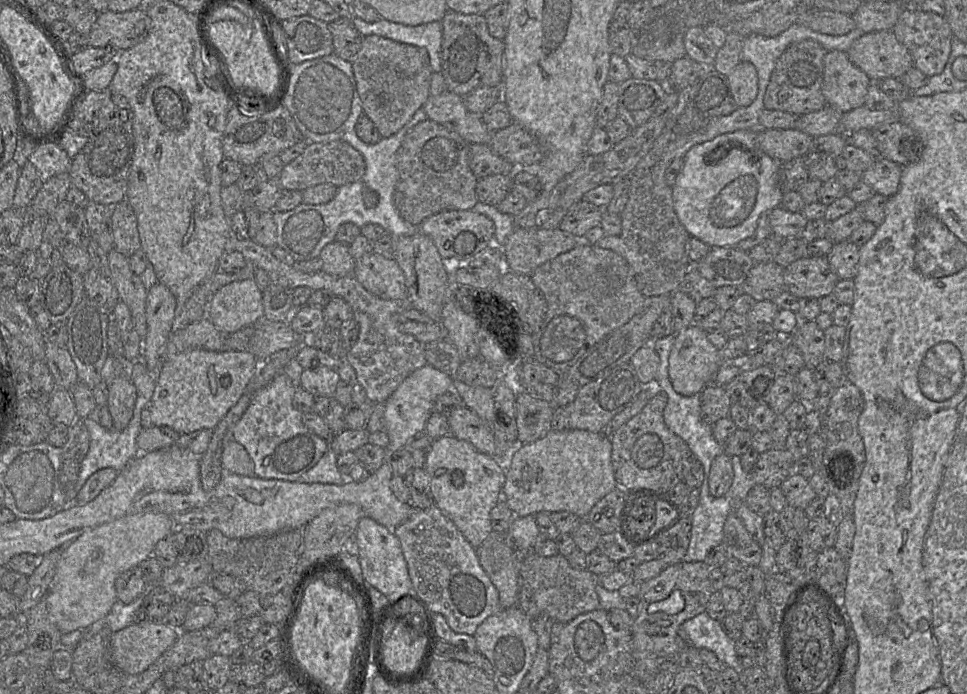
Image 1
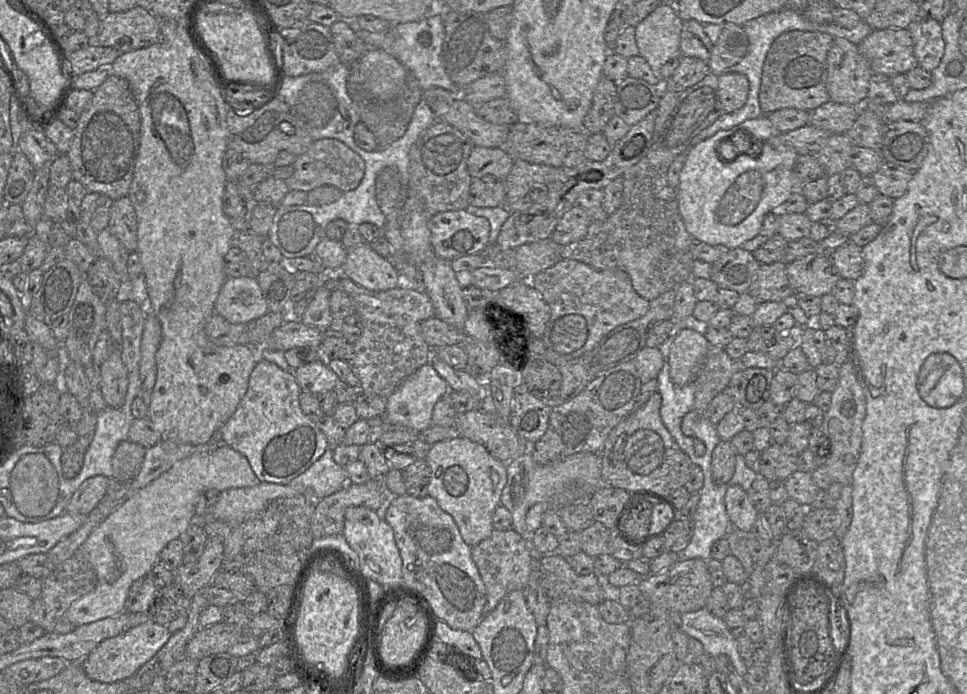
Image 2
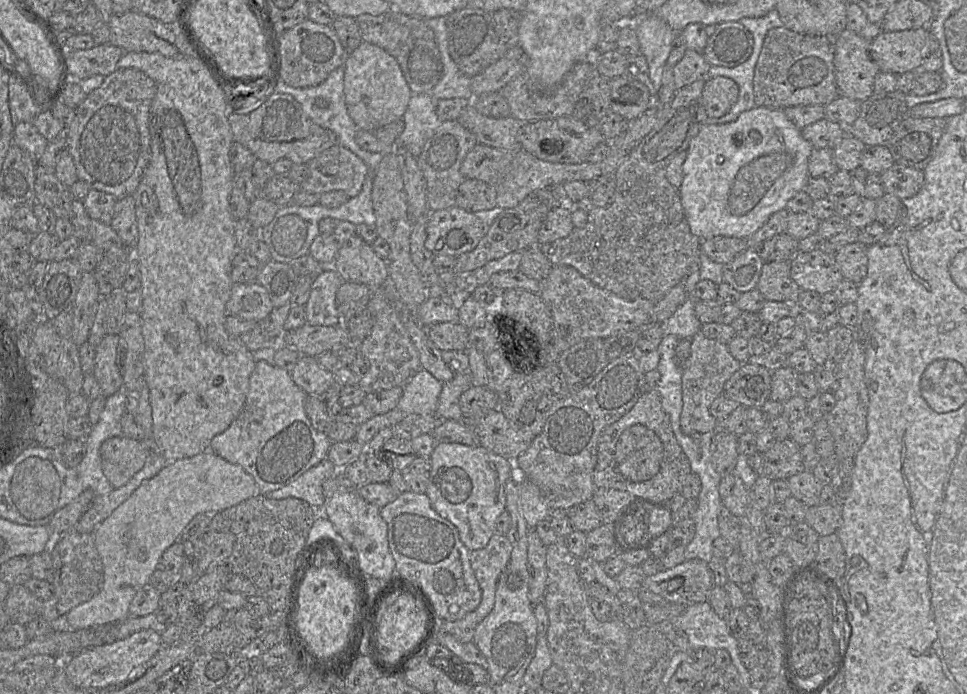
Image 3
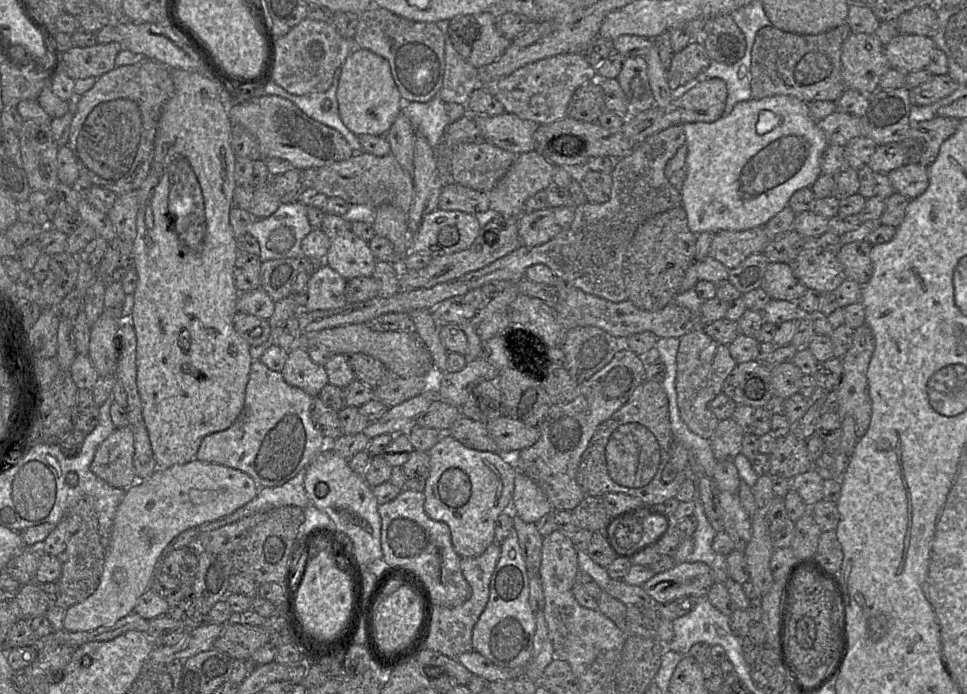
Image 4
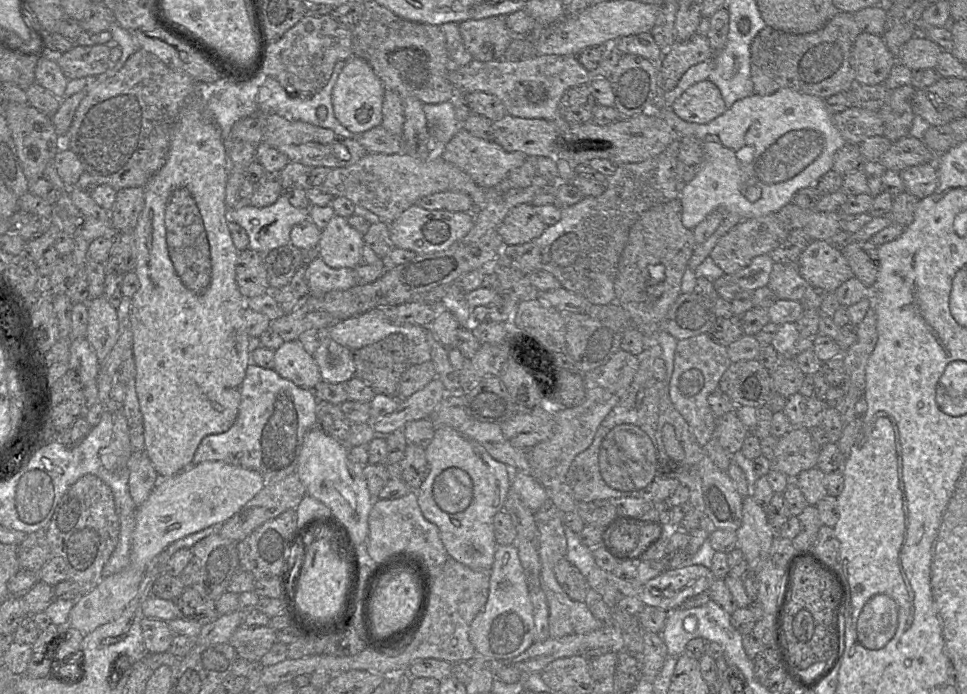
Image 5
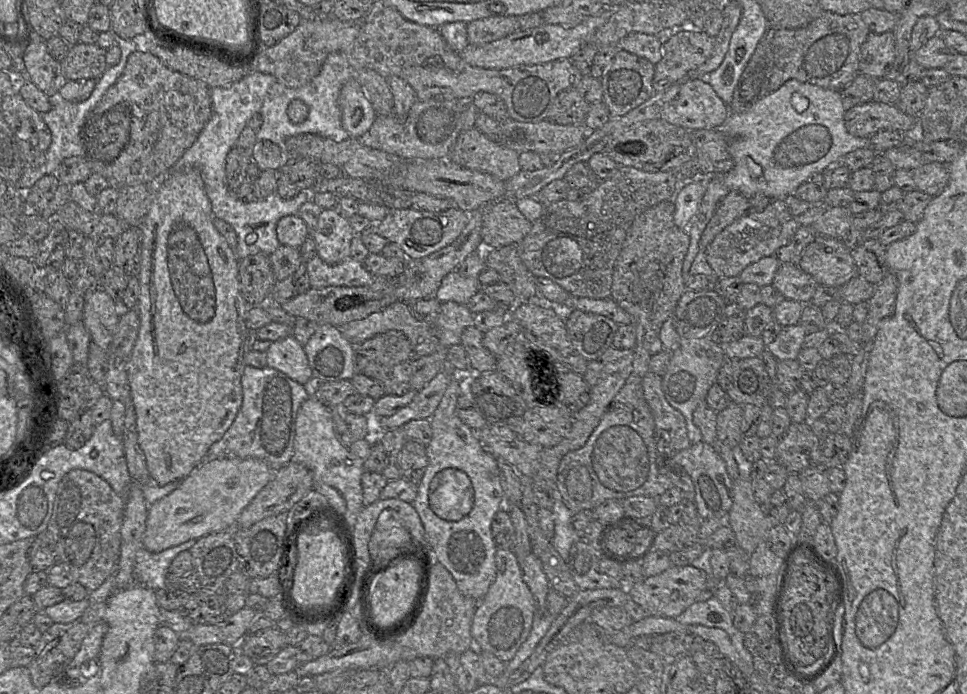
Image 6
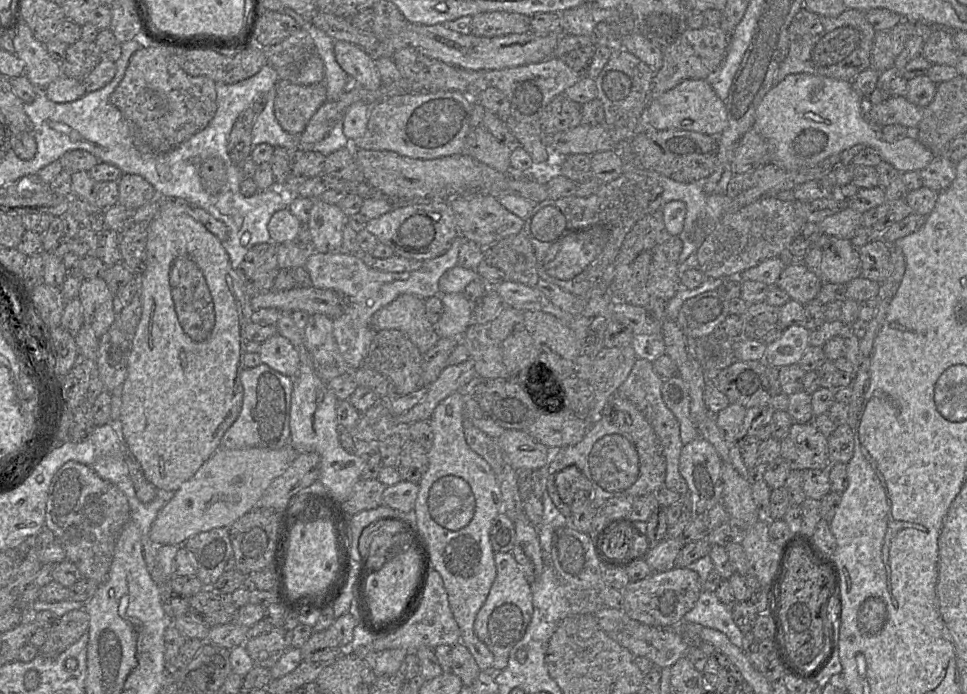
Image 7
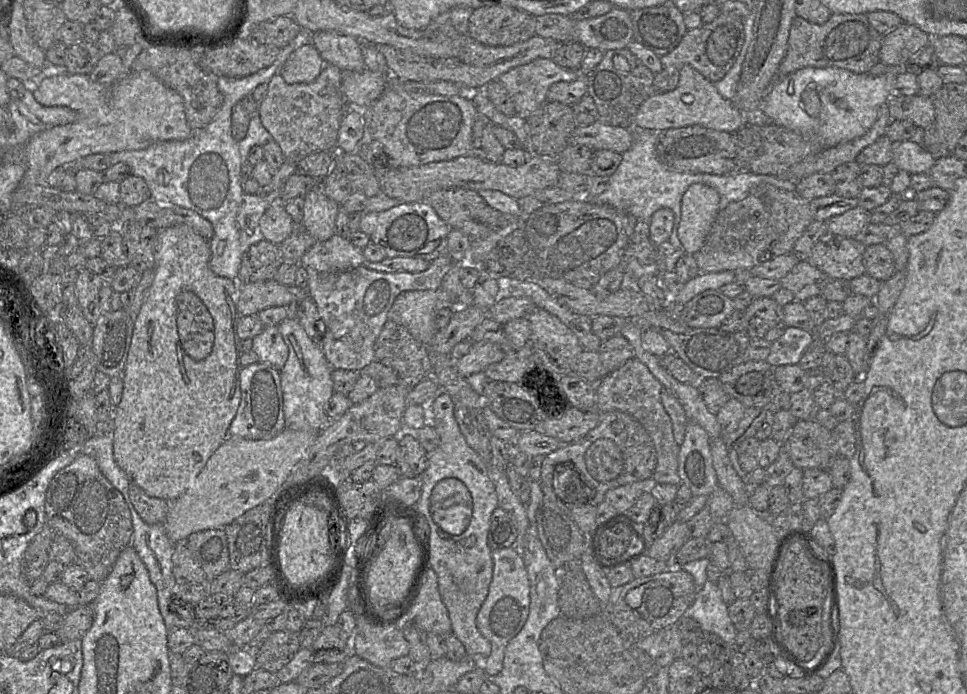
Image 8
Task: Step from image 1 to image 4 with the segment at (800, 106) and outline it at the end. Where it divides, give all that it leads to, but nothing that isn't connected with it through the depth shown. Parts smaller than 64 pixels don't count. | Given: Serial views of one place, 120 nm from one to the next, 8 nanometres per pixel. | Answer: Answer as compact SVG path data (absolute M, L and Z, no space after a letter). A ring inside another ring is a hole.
M847 23L815 35L784 32L772 25L760 29L752 47L752 99L763 99L776 95L788 95L796 97L806 103L815 101L836 102L847 89L842 76L841 51L843 42L851 33Z

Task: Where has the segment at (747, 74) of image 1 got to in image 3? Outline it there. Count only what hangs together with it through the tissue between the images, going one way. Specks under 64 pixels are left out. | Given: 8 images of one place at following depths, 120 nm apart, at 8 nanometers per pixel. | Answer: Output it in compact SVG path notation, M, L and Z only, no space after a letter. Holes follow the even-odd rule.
M716 76L706 78L702 91L703 106L709 118L726 115L737 102L739 86L731 78Z

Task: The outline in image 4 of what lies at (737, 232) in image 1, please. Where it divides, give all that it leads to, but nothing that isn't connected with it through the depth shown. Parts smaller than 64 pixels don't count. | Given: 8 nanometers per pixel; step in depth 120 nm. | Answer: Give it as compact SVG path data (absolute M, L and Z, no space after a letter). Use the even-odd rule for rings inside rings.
M776 95L740 101L728 115L714 122L688 122L683 126L688 155L681 206L686 211L689 229L695 234L765 226L788 206L796 191L811 188L822 174L821 157L828 141L817 121L811 117L808 103L796 97Z

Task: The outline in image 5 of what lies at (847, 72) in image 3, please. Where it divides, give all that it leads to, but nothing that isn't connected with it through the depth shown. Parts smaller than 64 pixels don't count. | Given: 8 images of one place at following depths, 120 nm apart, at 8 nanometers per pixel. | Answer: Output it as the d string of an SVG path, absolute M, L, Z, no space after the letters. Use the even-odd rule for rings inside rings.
M864 32L857 36L851 51L856 83L883 84L896 63L882 36Z

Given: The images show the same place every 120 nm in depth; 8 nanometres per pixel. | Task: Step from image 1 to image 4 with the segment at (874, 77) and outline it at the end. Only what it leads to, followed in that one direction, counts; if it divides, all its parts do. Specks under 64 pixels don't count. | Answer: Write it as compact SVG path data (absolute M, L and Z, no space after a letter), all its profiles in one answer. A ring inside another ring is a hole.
M901 33L884 45L884 51L891 68L909 73L927 69L935 47L928 36Z

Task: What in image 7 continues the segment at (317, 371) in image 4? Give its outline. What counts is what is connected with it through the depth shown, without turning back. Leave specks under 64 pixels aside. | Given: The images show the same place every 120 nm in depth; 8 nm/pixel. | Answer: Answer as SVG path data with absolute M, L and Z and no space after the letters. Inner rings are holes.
M277 333L261 343L258 354L262 364L285 376L297 376L300 367L299 352L280 334Z

